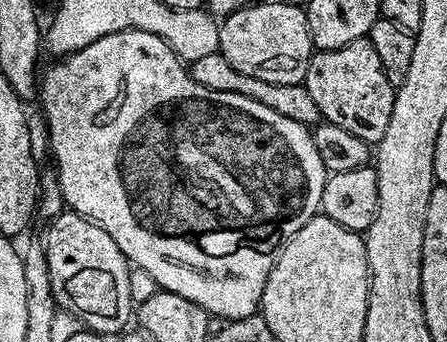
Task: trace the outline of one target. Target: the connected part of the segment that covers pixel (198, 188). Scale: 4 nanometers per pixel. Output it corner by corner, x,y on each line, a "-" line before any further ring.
132,29
103,35
85,45
85,49
62,56
45,71
37,87
37,99
43,102
47,135
51,138
51,151
55,154
53,167
58,174
66,206
101,225
101,229
105,229
105,233
117,241
117,249
121,249
128,264
149,273
162,290
172,291
201,305
208,316
220,315
223,321
256,314
263,301
265,281
269,281
269,273
283,244
293,238
320,210
322,189
329,172
323,166
321,153
317,153
317,145
313,145
312,128
306,123
293,121
293,117
281,117
281,113
273,113
269,105
241,97
241,93
217,93
213,89
205,89
205,85
197,85
184,60
164,39
148,31

